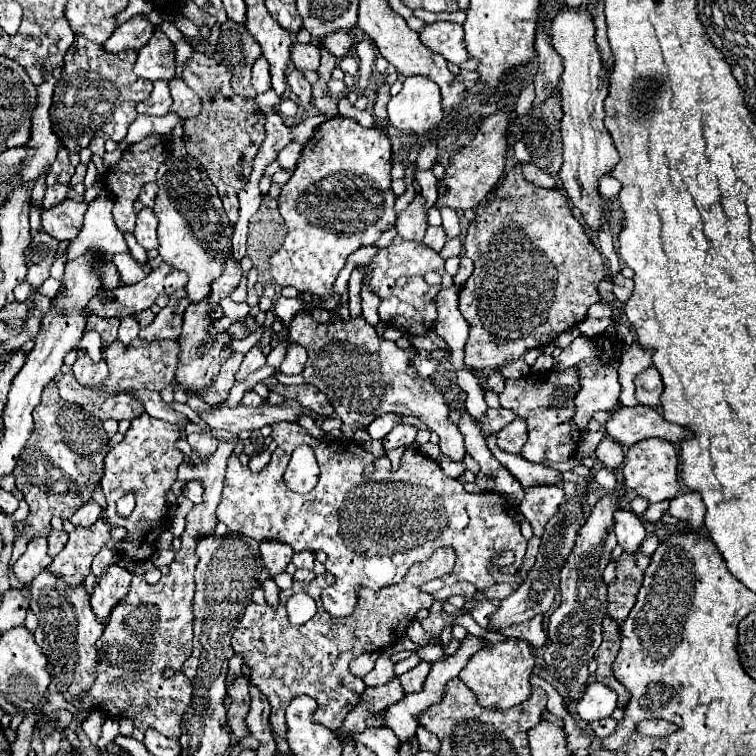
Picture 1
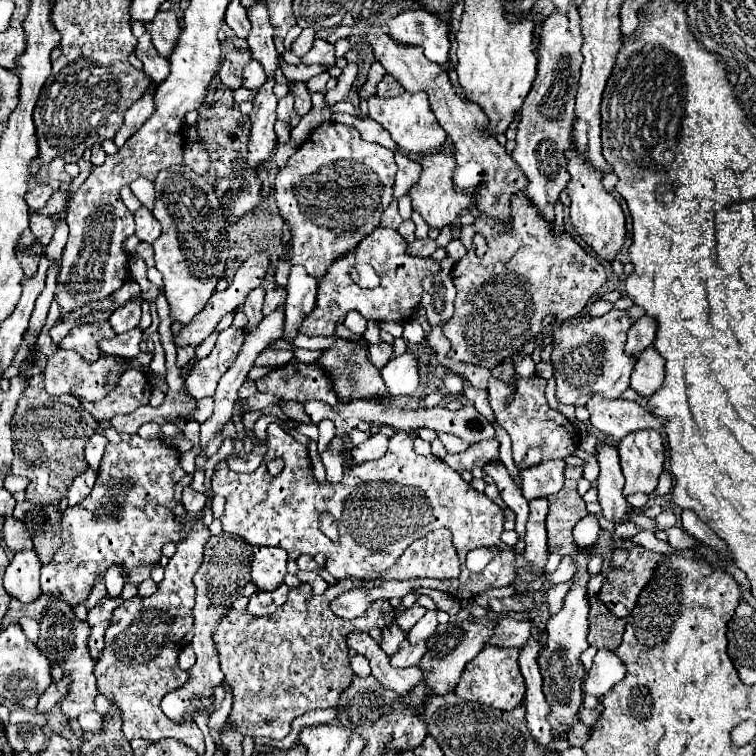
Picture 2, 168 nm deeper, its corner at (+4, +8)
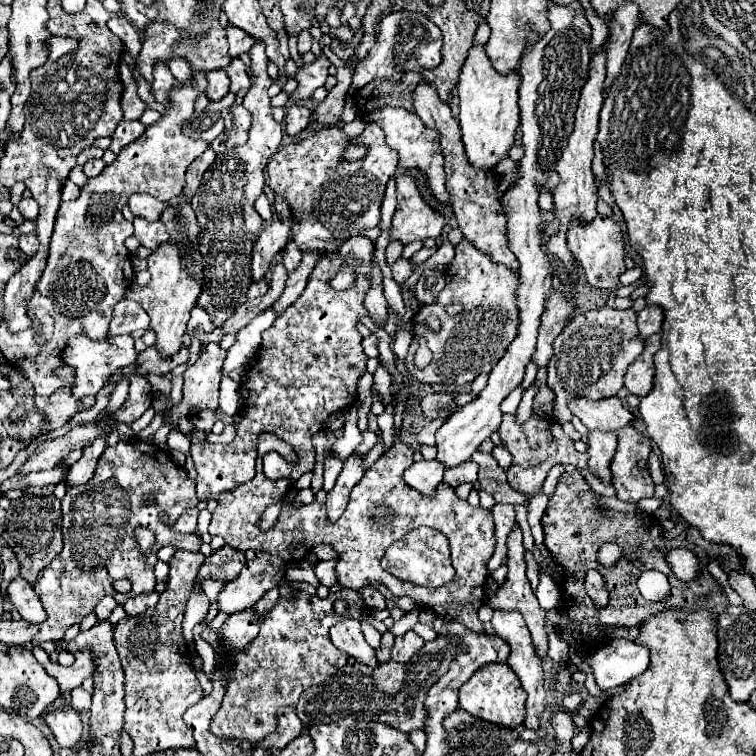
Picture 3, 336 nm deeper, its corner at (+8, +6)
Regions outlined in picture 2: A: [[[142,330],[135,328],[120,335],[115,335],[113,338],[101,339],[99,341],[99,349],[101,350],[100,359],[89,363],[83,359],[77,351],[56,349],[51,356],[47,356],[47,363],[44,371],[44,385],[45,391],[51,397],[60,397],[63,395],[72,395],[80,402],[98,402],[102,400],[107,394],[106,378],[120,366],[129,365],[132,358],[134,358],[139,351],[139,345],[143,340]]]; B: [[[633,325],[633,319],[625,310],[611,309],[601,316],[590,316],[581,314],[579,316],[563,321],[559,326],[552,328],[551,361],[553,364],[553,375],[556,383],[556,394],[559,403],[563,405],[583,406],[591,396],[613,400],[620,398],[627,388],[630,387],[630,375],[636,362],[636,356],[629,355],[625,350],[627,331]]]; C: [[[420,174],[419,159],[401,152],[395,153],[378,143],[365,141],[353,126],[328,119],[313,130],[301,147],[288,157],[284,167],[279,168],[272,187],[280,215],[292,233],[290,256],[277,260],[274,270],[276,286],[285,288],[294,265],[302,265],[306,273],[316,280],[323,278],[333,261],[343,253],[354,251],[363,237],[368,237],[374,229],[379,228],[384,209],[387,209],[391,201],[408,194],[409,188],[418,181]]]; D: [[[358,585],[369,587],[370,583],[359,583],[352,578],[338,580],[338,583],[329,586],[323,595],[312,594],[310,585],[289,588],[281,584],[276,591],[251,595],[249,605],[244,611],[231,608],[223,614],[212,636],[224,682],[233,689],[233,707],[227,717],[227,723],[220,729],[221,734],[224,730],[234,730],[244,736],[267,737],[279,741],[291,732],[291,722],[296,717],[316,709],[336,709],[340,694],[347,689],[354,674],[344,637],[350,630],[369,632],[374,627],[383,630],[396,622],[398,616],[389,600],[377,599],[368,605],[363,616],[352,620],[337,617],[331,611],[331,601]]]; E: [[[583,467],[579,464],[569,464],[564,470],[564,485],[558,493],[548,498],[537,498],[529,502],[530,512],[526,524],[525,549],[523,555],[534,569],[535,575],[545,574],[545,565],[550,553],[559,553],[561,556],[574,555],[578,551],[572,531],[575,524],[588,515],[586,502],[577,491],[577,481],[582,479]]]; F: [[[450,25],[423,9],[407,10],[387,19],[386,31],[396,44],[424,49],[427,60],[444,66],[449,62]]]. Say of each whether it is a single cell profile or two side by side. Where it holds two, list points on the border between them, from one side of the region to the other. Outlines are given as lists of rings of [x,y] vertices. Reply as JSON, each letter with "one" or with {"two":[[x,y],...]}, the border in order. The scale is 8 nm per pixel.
{"A":{"two":[[102,357],[110,355],[113,358],[130,359]]},"B":"one","C":{"two":[[396,153],[394,161],[397,169],[394,174],[391,194],[394,199]]},"D":{"two":[[290,588],[286,599],[271,614],[253,616],[244,611]]},"E":{"two":[[548,498],[548,509],[544,524],[549,553]]},"F":"one"}

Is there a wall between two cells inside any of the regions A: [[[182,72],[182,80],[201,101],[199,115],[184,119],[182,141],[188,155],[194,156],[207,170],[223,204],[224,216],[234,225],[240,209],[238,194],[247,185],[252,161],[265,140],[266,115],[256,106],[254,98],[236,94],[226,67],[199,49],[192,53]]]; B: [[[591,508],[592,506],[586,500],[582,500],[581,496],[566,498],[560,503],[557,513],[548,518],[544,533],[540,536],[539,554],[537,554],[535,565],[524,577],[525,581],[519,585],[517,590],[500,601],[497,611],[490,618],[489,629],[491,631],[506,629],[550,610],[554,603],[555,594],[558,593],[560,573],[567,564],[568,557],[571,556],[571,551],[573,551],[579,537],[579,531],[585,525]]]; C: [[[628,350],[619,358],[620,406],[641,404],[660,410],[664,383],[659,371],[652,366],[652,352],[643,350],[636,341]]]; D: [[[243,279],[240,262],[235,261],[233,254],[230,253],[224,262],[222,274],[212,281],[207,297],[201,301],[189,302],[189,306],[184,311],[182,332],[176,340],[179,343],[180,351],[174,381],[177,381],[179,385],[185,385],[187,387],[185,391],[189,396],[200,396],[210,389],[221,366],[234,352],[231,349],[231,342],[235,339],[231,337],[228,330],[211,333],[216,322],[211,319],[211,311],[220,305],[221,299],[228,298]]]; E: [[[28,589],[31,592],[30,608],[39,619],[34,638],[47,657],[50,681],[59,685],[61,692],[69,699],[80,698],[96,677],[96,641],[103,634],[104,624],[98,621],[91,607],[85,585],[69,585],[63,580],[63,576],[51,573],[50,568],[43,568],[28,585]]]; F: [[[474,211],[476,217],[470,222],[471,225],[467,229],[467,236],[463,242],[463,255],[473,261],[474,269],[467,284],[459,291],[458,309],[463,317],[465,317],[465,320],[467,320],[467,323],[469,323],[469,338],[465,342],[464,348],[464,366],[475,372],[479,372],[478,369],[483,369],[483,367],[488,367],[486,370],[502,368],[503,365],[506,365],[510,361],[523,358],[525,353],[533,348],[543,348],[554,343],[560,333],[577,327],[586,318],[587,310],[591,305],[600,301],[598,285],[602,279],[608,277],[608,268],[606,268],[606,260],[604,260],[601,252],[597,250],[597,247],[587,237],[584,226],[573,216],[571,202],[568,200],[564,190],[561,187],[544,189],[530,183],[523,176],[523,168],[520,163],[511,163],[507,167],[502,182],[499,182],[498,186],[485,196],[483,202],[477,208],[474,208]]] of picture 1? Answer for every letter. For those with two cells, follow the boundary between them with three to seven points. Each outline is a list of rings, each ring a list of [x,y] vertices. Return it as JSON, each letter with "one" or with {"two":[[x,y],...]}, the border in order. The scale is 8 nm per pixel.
{"A":"one","B":"one","C":{"two":[[651,366],[647,366],[633,380],[634,395],[638,403]]},"D":"one","E":"one","F":"one"}

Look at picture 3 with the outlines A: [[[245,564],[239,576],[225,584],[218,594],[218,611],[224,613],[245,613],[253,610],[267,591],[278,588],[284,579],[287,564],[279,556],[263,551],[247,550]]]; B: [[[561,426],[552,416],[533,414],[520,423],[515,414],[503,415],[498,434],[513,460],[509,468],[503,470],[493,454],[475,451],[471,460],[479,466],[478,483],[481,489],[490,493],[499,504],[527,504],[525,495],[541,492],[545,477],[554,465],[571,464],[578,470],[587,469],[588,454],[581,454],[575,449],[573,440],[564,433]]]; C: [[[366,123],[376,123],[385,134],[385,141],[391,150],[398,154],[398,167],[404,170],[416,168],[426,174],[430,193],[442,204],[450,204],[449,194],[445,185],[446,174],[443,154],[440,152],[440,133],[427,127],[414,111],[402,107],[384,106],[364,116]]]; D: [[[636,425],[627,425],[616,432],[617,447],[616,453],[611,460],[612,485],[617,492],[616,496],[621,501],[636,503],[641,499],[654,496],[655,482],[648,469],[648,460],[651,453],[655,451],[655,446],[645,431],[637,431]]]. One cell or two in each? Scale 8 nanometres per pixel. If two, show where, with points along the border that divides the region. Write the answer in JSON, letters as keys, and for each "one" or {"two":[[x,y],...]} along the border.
{"A":"one","B":{"two":[[506,470],[505,474],[508,484],[514,490],[524,495]]},"C":"one","D":"one"}

